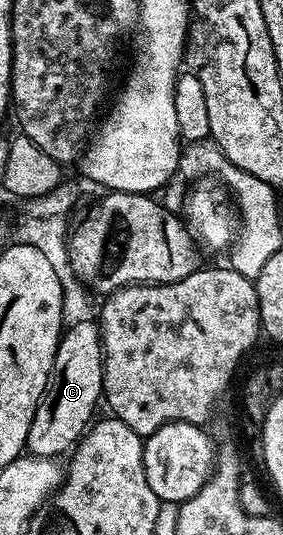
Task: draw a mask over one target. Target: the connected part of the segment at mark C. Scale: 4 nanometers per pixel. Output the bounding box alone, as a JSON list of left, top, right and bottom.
[27,321,104,459]

